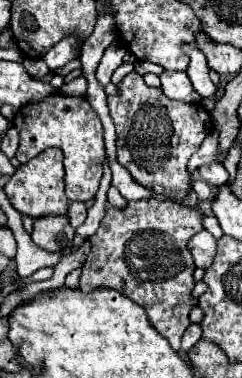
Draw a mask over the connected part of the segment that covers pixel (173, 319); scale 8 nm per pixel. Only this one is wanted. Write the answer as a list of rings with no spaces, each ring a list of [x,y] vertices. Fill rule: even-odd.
[[[140,199],[130,201],[126,209],[106,207],[106,215],[98,231],[88,239],[92,249],[82,265],[80,289],[110,287],[144,307],[150,323],[178,351],[180,339],[190,325],[188,313],[196,305],[190,297],[194,287],[194,261],[186,247],[188,239],[204,229],[204,213],[200,207],[188,207],[172,199]]]

